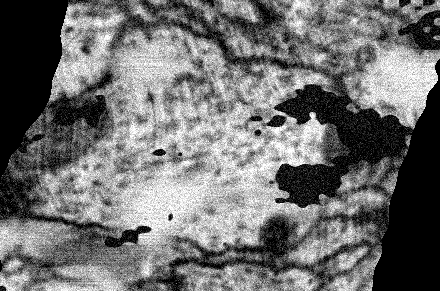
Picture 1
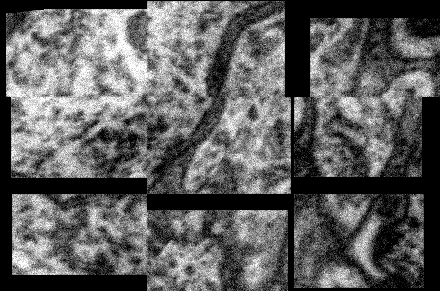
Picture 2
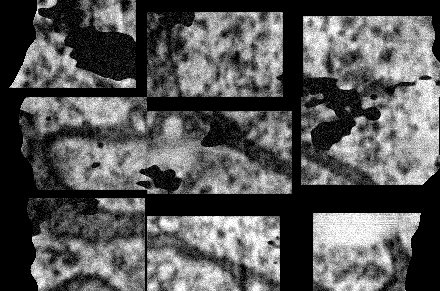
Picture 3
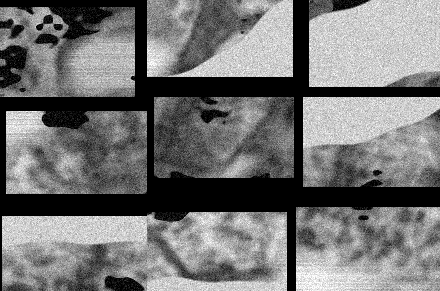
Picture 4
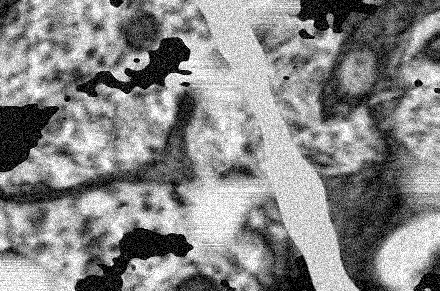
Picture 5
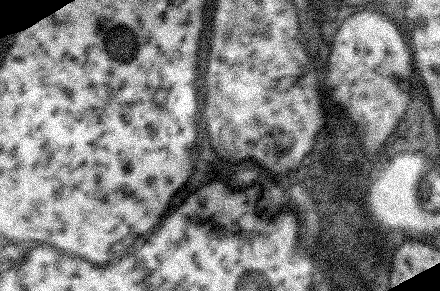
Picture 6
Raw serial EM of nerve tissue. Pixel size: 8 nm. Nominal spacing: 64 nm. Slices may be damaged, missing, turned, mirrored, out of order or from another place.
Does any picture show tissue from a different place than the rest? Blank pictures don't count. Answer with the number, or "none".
1

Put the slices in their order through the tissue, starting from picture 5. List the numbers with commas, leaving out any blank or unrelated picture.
5, 6, 4, 2, 3

